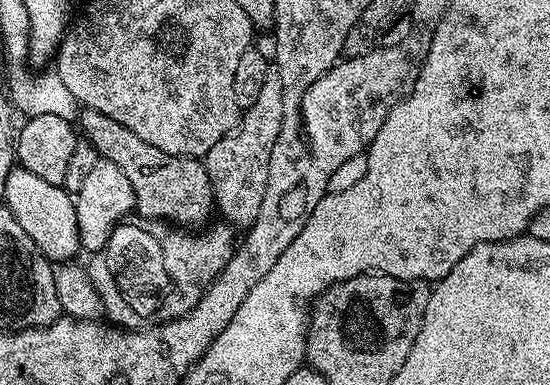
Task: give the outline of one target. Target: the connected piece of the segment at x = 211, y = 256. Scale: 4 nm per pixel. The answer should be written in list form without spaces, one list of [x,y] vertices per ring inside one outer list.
[[[127,218],[116,225],[108,242],[99,252],[89,257],[90,264],[88,263],[91,282],[102,299],[103,313],[107,317],[110,315],[115,320],[111,320],[115,325],[126,330],[137,330],[147,322],[163,324],[188,314],[188,310],[192,310],[196,302],[200,302],[206,289],[226,269],[235,252],[235,229],[229,223],[221,223],[211,223],[205,230],[199,232],[175,226],[165,220],[149,218]]]

